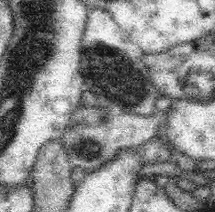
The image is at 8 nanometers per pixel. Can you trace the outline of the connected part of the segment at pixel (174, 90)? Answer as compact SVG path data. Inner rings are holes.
M191 41L187 44L178 44L163 53L143 56L144 66L147 67L150 79L159 90L160 96L168 96L172 99L185 98L186 94L182 92L178 84L179 68L189 54L197 51L199 51L198 48L193 50L193 41Z

